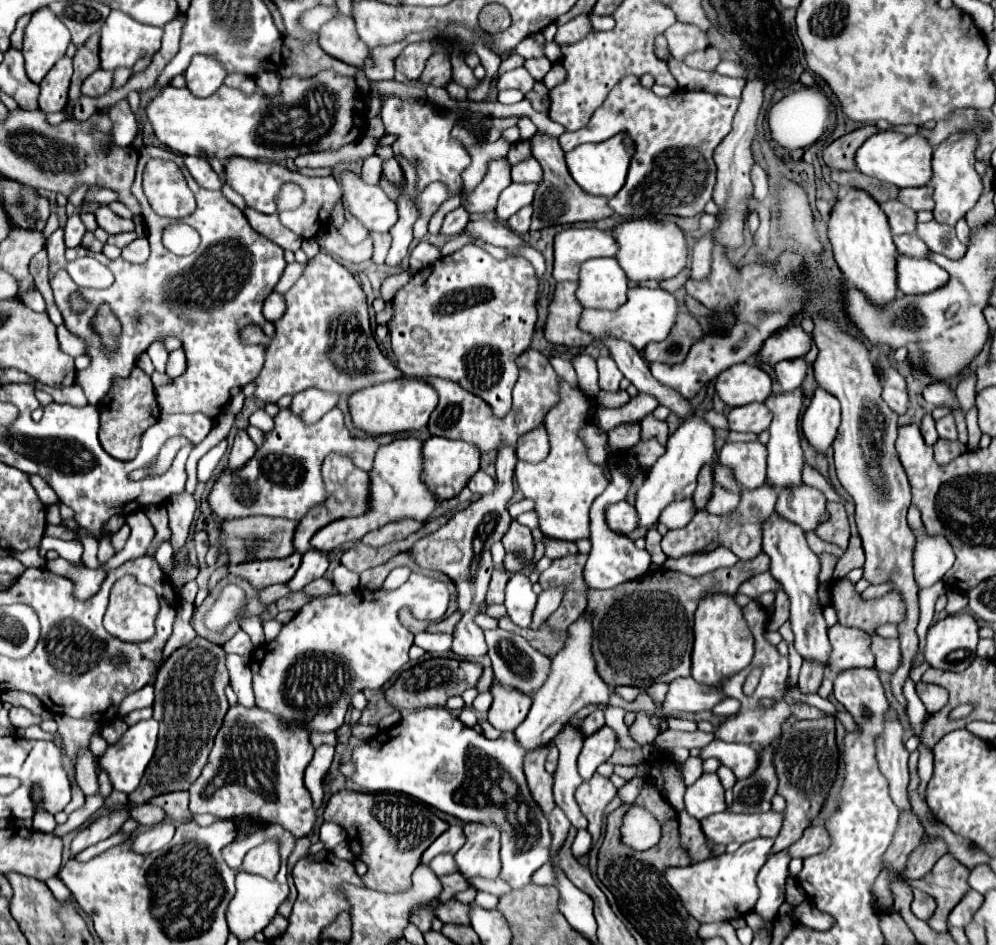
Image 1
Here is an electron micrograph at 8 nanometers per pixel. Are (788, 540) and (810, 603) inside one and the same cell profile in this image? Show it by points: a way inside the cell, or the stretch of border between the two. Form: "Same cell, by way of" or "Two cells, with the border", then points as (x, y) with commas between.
Same cell, by way of (801, 581), (814, 599)

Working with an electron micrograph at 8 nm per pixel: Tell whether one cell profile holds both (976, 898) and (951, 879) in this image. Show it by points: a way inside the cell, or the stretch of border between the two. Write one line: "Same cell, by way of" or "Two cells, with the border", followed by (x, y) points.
Two cells, with the border (949, 926), (947, 924), (948, 915), (952, 912), (952, 909), (958, 906), (964, 895), (971, 890)

